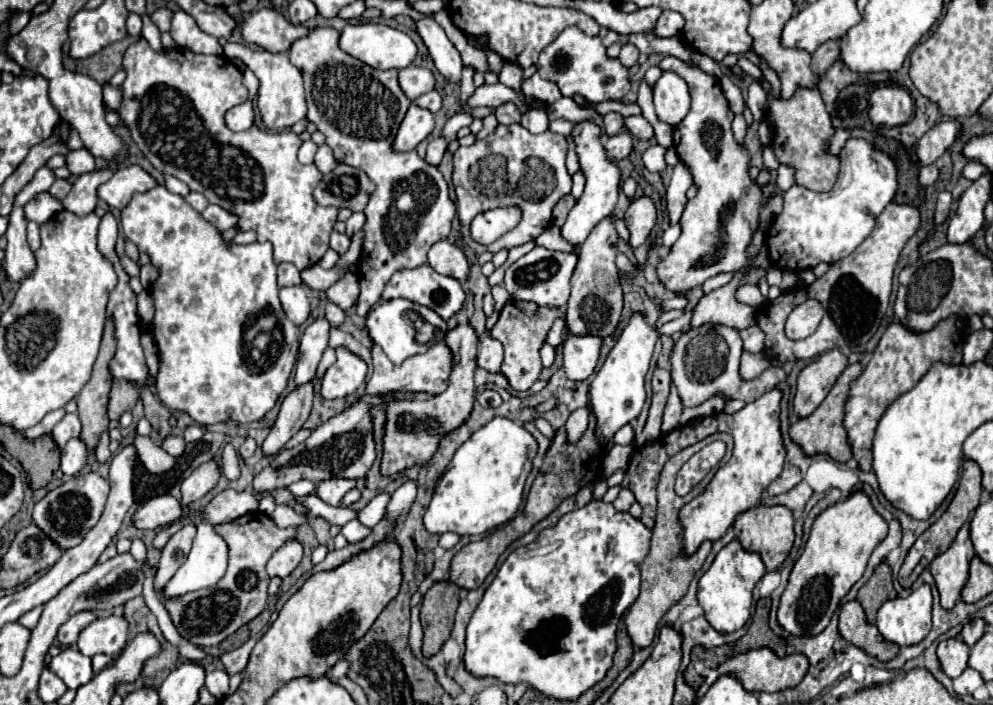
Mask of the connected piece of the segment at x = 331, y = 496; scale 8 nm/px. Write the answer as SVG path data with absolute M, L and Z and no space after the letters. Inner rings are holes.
M334 477L328 481L320 481L316 487L316 495L328 505L340 505L342 497L350 489L354 489L354 485L356 485L356 481L352 481L352 479L336 479Z

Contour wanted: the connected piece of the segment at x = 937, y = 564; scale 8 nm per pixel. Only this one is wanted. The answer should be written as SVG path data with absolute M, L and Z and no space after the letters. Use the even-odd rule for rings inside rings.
M962 525L950 549L938 555L930 563L930 573L940 593L940 605L952 609L960 599L960 591L968 581L968 567L974 557L974 547L970 541L970 525Z

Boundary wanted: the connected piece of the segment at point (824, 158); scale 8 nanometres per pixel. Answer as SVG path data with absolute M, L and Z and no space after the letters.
M800 89L792 99L768 99L766 105L766 117L774 127L774 139L772 149L780 163L792 165L796 169L796 183L800 183L806 189L812 191L830 191L836 183L840 161L838 157L832 157L826 151L828 137L834 133L834 127L830 123L830 115L826 113L824 101L820 97L818 89Z

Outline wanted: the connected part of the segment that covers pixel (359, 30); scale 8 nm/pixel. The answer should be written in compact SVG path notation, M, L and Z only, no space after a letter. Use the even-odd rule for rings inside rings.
M348 23L340 31L340 49L374 69L404 69L416 57L416 45L406 33L378 23L360 23L360 25Z

